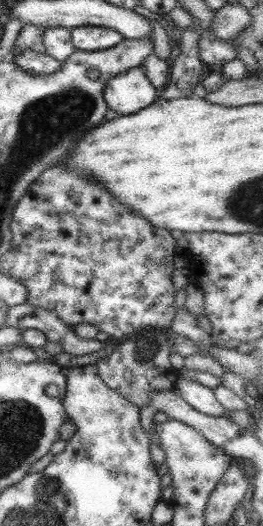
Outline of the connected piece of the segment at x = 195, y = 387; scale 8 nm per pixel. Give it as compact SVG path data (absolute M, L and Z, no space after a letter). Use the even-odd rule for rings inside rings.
M178 375L173 389L187 405L205 415L221 416L225 410L215 399L213 390L196 381Z

